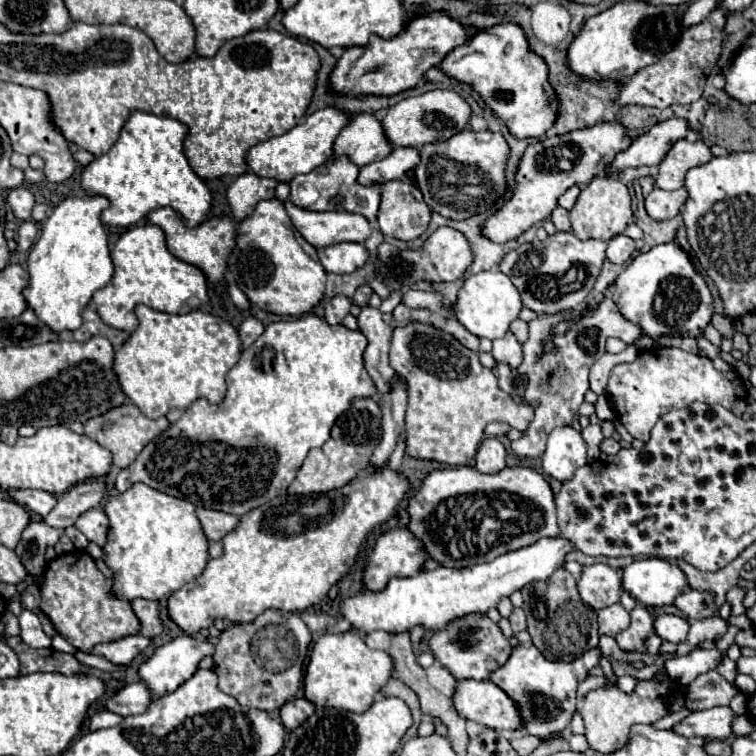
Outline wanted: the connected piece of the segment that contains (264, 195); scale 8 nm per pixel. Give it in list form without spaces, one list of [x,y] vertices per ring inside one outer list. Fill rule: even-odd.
[[[244,173],[240,175],[230,187],[228,187],[228,203],[232,207],[232,215],[236,221],[246,219],[256,207],[258,201],[272,199],[274,197],[274,179],[262,179],[256,177],[254,173]]]

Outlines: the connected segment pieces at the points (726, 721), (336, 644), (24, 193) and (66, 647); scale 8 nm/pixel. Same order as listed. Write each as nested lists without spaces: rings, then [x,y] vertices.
[[[712,707],[690,713],[686,719],[676,723],[672,731],[682,737],[702,737],[706,741],[728,739],[732,733],[732,719],[734,713],[730,707]]]
[[[356,631],[340,635],[322,635],[310,653],[310,661],[304,675],[304,697],[314,705],[338,707],[344,711],[366,711],[374,695],[386,685],[392,675],[392,659],[386,651],[370,649]]]
[[[16,187],[8,193],[8,205],[12,209],[12,213],[16,215],[16,219],[20,221],[28,221],[32,207],[34,207],[34,195],[26,189],[26,187]]]
[[[56,634],[54,637],[52,637],[51,648],[54,649],[54,651],[60,651],[70,654],[74,654],[77,651],[77,649],[73,645],[68,643],[68,641],[66,641],[66,639],[64,639],[59,634]]]

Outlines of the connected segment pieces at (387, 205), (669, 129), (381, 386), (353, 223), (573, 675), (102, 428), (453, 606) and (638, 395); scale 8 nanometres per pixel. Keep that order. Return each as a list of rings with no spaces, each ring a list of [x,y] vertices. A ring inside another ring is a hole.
[[[388,181],[380,187],[380,195],[382,199],[376,221],[386,237],[414,241],[426,231],[430,209],[414,183]]]
[[[668,119],[656,123],[646,133],[636,137],[632,145],[620,151],[610,165],[604,167],[604,173],[610,177],[614,173],[622,173],[628,167],[642,167],[642,165],[660,165],[664,155],[670,147],[688,135],[688,123],[684,119]]]
[[[362,307],[358,315],[358,329],[366,335],[368,347],[364,351],[366,371],[378,391],[378,395],[392,391],[394,369],[388,365],[388,351],[392,339],[392,327],[382,321],[382,313],[372,307]]]
[[[286,201],[284,207],[296,231],[314,247],[326,247],[342,241],[362,243],[372,233],[370,221],[358,213],[348,213],[348,211],[316,213],[296,207],[290,201]]]
[[[516,645],[512,649],[512,655],[508,661],[490,675],[490,681],[496,683],[510,699],[518,703],[518,713],[522,715],[522,733],[534,735],[540,741],[550,741],[564,733],[564,729],[570,725],[574,713],[576,713],[576,687],[580,681],[584,681],[590,671],[600,663],[604,653],[600,647],[584,651],[574,661],[550,661],[546,659],[538,647],[530,645]]]
[[[126,401],[126,403],[122,403],[122,407],[114,407],[114,409],[110,409],[110,411],[106,411],[104,415],[98,415],[98,417],[86,421],[86,423],[84,423],[84,435],[88,435],[90,439],[94,439],[94,441],[100,443],[102,447],[106,447],[106,449],[114,455],[114,465],[120,467],[120,469],[124,469],[124,467],[128,467],[128,465],[136,459],[136,455],[138,455],[156,435],[160,435],[160,433],[166,431],[168,427],[170,427],[170,423],[168,423],[166,417],[160,417],[160,419],[154,419],[154,421],[152,421],[152,419],[144,417],[144,415],[138,411],[138,407],[134,407],[130,401]]]
[[[561,536],[546,537],[530,547],[500,555],[490,563],[464,569],[438,567],[432,571],[420,571],[414,577],[392,579],[384,591],[362,591],[356,597],[346,599],[342,603],[342,615],[354,625],[354,629],[364,629],[366,633],[376,629],[402,633],[410,631],[414,625],[424,625],[424,629],[438,631],[462,615],[486,613],[490,607],[496,607],[502,597],[510,597],[516,589],[522,589],[532,581],[548,579],[558,565],[562,567],[564,557],[574,549],[574,545]]]
[[[658,347],[640,351],[632,363],[616,365],[610,373],[606,395],[610,397],[620,423],[628,429],[628,433],[640,441],[648,441],[652,427],[660,419],[660,415],[670,409],[680,409],[690,405],[692,401],[702,403],[718,403],[736,413],[738,395],[734,391],[732,377],[714,369],[712,361],[702,355],[694,355],[676,347]]]

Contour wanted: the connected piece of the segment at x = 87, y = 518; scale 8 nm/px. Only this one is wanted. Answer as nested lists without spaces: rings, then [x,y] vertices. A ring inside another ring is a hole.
[[[90,509],[82,513],[74,523],[74,527],[80,529],[88,537],[88,541],[104,547],[106,533],[108,533],[108,517],[102,509]]]

